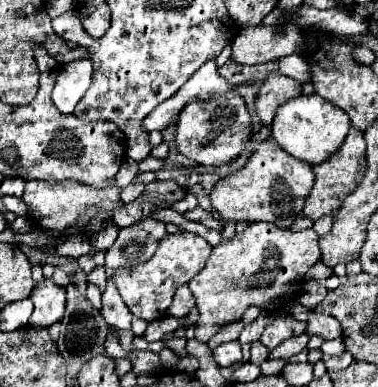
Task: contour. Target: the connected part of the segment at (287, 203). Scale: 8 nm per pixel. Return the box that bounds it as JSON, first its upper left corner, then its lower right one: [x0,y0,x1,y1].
[210,140,314,228]

